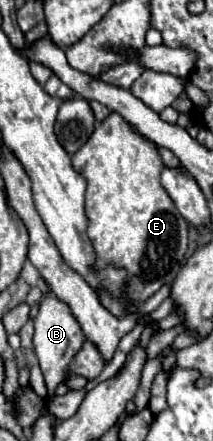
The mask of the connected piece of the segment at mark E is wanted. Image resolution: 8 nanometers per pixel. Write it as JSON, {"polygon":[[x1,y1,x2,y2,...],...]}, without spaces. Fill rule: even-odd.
{"polygon":[[115,111,109,113,107,119,95,125,93,135,89,141,73,155,73,167,87,179,87,193,85,193,85,211,89,219,87,235,93,241,95,253,97,253,97,265,115,265,115,267,125,267,129,271,127,277,127,289,129,297,135,303,147,301,161,285,171,283,183,261,185,261,185,251,187,251,187,231,189,225,185,219,181,219,181,213,177,211,175,203,167,195,167,191,161,187,161,153,155,143,139,135,121,115]]}

